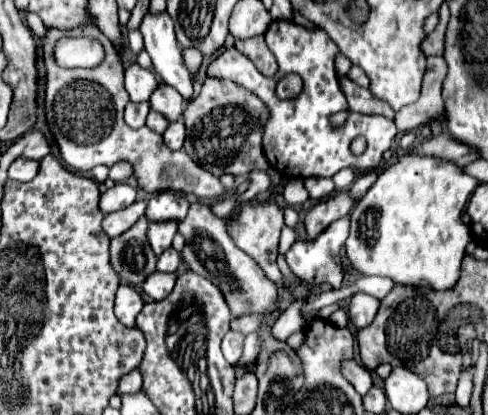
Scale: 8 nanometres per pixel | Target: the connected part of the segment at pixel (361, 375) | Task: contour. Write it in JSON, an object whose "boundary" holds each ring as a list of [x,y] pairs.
{"boundary":[[[346,360],[342,364],[342,372],[344,376],[356,386],[356,390],[360,394],[366,394],[370,388],[372,388],[372,378],[370,378],[370,372],[366,372],[360,364],[356,364],[354,360]]]}

